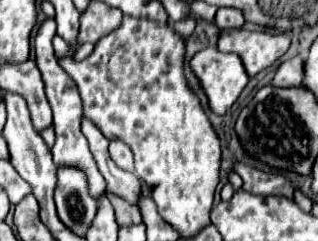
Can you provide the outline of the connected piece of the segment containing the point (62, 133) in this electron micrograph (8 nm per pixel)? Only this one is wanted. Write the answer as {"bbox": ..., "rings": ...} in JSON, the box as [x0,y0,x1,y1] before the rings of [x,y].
{"bbox":[34,18,106,198],"rings":[[[46,18],[42,22],[42,26],[38,28],[38,34],[34,38],[34,50],[36,50],[36,64],[40,68],[44,86],[46,86],[46,96],[50,102],[50,108],[54,112],[54,132],[56,132],[56,144],[52,148],[52,156],[54,156],[54,164],[56,166],[76,166],[80,170],[84,170],[88,174],[88,182],[90,182],[90,194],[94,198],[98,198],[104,188],[106,182],[102,178],[102,174],[98,172],[92,154],[88,150],[88,140],[84,138],[82,130],[80,130],[80,122],[82,122],[82,110],[80,110],[80,94],[76,90],[76,84],[72,82],[72,78],[68,78],[66,70],[58,64],[58,58],[54,54],[52,48],[52,38],[56,34],[56,20],[54,18]]]}

